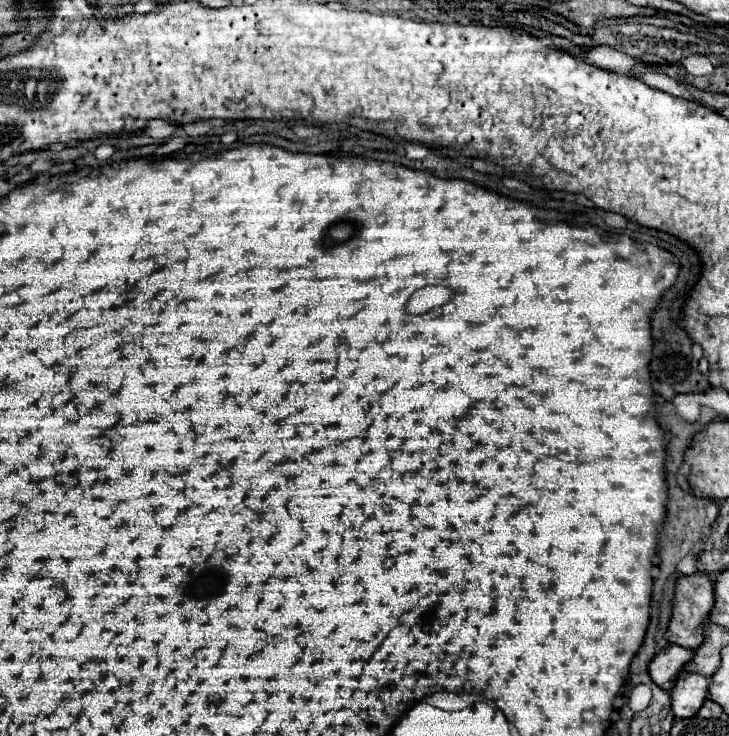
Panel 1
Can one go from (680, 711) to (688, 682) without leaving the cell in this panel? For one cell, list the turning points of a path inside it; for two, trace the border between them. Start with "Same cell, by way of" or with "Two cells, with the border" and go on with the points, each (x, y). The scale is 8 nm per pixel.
Same cell, by way of (678, 709)

